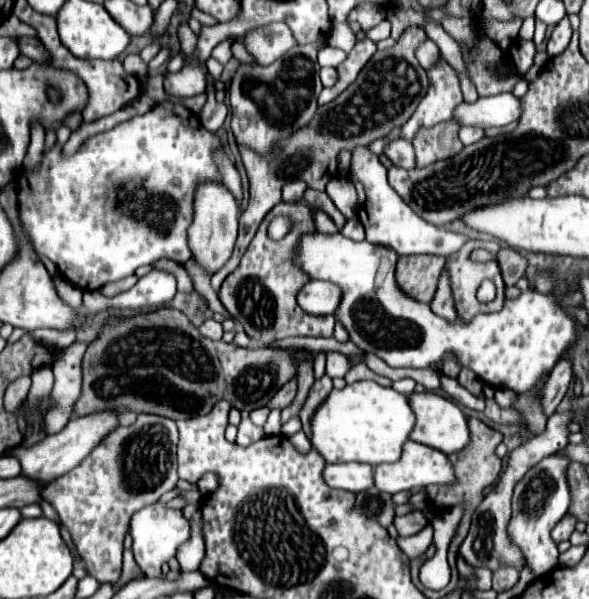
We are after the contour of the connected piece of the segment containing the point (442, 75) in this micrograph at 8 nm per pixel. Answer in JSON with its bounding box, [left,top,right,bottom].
[401,57,463,141]

